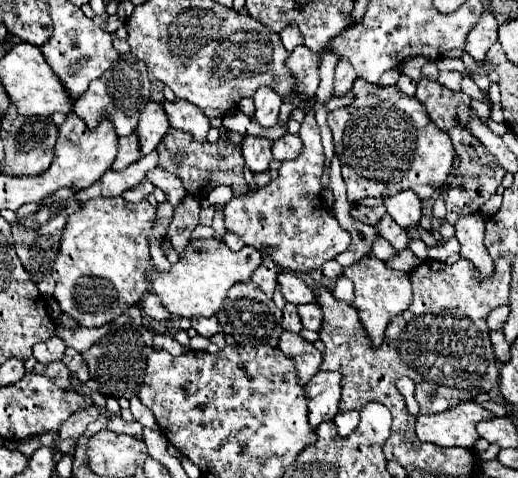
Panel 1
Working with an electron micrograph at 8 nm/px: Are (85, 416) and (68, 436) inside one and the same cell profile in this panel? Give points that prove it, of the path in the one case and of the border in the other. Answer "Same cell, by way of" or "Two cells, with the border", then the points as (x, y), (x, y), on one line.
Same cell, by way of (77, 427)

